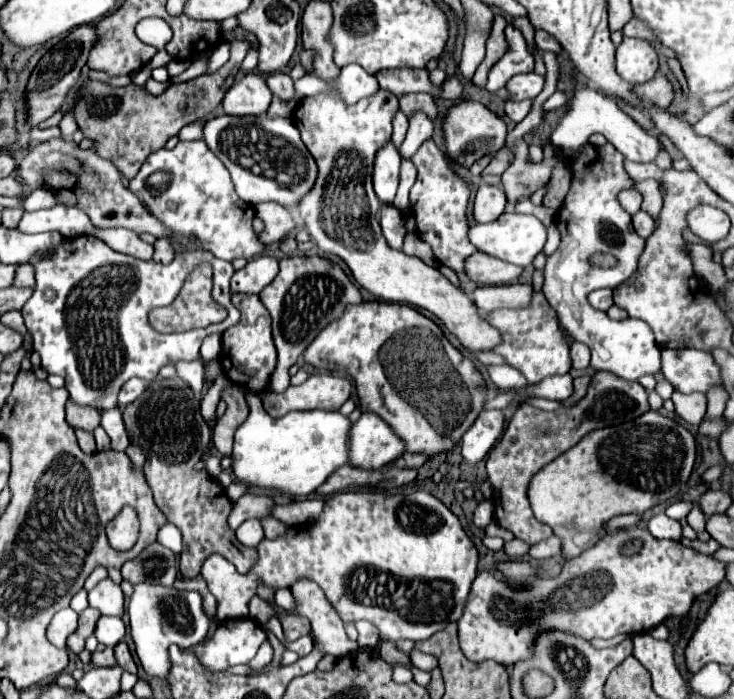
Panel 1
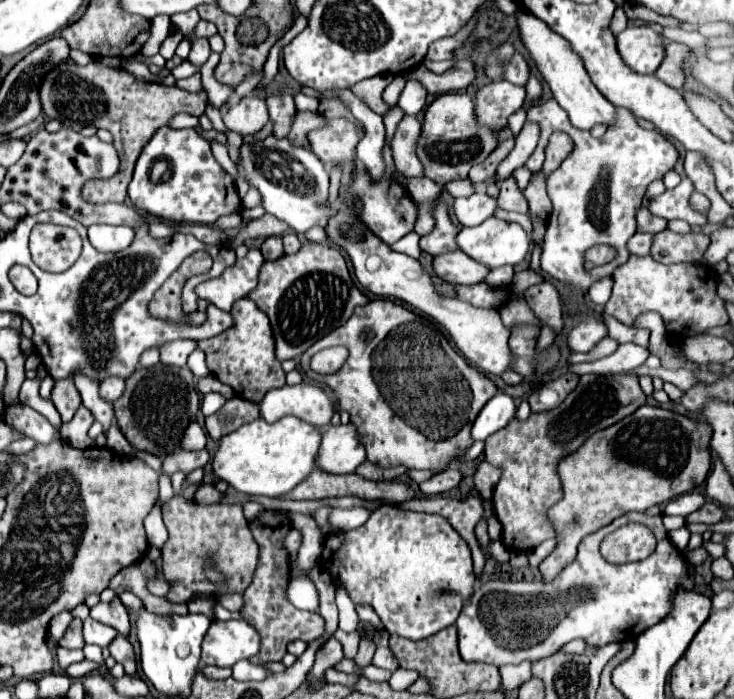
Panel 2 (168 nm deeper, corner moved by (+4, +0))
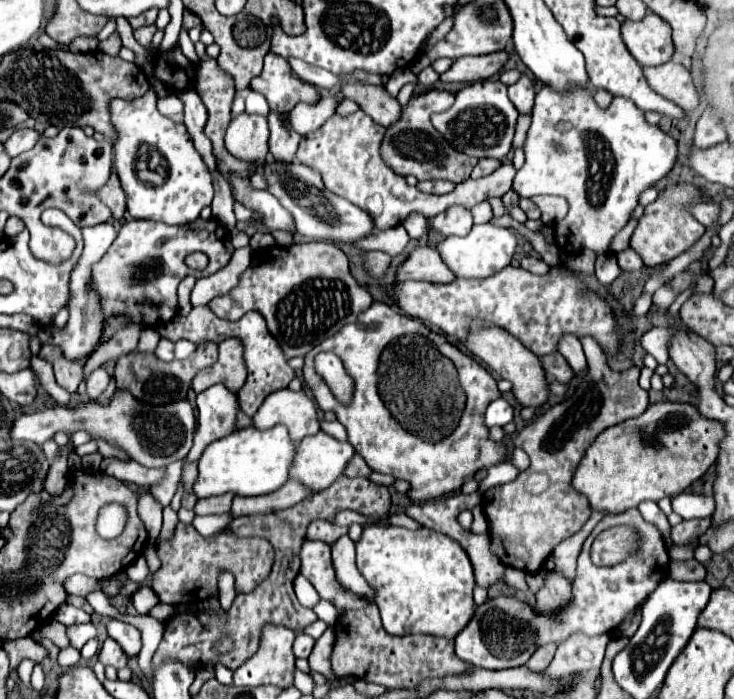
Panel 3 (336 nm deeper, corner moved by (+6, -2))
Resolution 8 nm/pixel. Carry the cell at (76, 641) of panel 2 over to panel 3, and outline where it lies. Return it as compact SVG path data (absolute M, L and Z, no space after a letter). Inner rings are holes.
M50 619L50 621L48 621L42 629L38 629L36 633L48 637L48 639L54 641L60 649L70 647L70 639L68 639L68 635L66 635L66 625L62 625L62 623L56 621L56 619Z

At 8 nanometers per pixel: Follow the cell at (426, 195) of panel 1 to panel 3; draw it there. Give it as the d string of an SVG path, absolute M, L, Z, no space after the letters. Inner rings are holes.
M348 85L342 89L346 97L354 99L362 111L366 111L376 123L390 127L402 117L402 107L400 103L390 97L384 87L376 85Z

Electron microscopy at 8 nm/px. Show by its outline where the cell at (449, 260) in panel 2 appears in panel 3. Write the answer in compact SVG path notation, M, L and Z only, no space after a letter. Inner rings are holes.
M416 247L406 263L398 269L398 279L418 279L418 281L434 281L434 283L450 283L456 275L442 261L440 253L432 247Z

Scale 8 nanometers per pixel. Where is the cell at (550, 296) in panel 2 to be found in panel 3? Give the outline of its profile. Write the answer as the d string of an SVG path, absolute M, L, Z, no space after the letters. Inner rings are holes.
M570 333L562 335L558 341L558 353L568 361L568 365L574 371L582 371L586 367L586 357L584 357L584 351L582 351L578 337L574 337Z

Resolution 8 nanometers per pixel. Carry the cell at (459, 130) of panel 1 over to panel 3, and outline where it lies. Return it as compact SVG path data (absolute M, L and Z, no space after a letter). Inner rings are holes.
M430 89L422 95L412 97L410 103L402 109L404 111L402 119L394 123L394 127L388 127L386 139L382 141L382 157L386 159L386 165L390 165L398 175L414 175L418 181L426 181L426 179L448 179L452 183L466 181L478 159L458 153L442 137L442 133L434 129L430 121L434 113L442 113L450 109L452 103L454 103L454 95L438 89Z

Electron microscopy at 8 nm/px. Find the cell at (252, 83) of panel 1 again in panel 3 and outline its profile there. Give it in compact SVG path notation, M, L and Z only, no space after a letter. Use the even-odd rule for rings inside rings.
M240 113L226 129L226 149L244 161L252 161L262 167L268 157L268 119L264 115Z

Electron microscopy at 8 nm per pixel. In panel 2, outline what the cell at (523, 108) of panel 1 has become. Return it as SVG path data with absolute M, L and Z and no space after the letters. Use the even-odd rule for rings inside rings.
M520 109L518 113L514 113L510 117L510 131L512 131L514 137L520 133L520 129L524 127L524 123L526 123L526 109Z

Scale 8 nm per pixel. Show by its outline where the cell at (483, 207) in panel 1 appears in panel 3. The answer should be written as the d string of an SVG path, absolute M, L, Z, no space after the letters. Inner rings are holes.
M464 205L448 207L444 213L430 219L430 227L436 229L442 237L446 237L446 235L468 235L472 225L474 225L472 213Z

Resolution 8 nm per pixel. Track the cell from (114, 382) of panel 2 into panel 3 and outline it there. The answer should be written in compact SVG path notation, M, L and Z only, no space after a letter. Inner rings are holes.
M102 367L96 369L96 371L88 377L88 381L86 381L86 385L88 385L88 397L90 397L90 399L98 399L98 397L106 391L108 383L110 383L110 375L108 375Z

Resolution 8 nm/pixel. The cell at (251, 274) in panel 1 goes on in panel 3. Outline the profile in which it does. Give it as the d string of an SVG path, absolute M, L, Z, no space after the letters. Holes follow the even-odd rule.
M250 247L236 249L226 267L222 267L210 277L198 279L192 289L192 299L190 299L192 305L208 305L214 297L228 295L238 285L240 275L250 267L250 257L252 257Z

